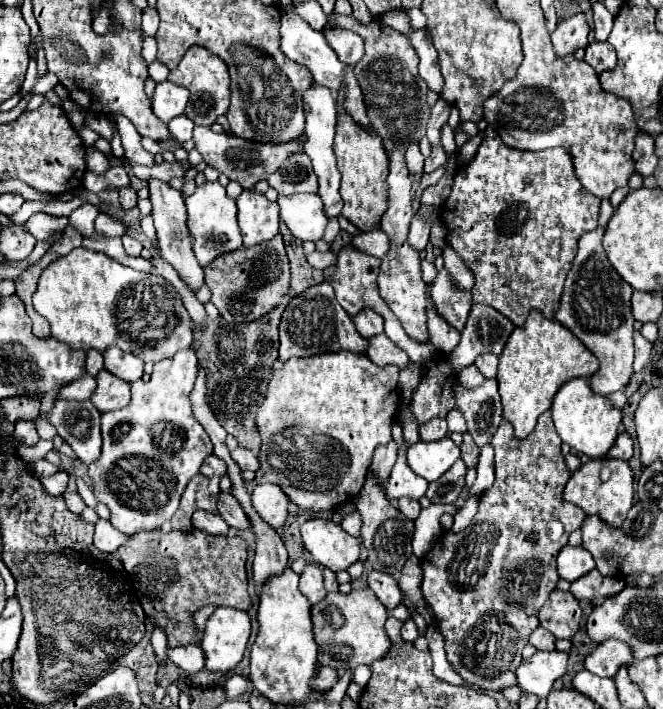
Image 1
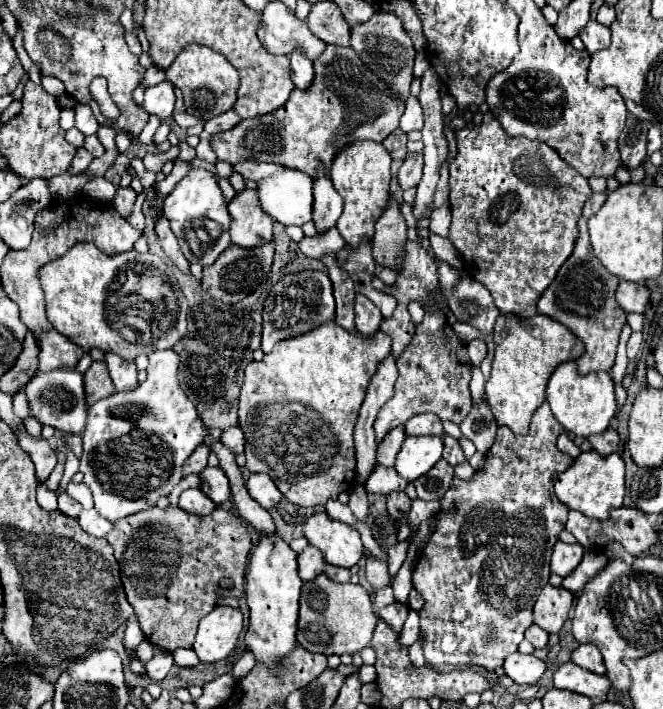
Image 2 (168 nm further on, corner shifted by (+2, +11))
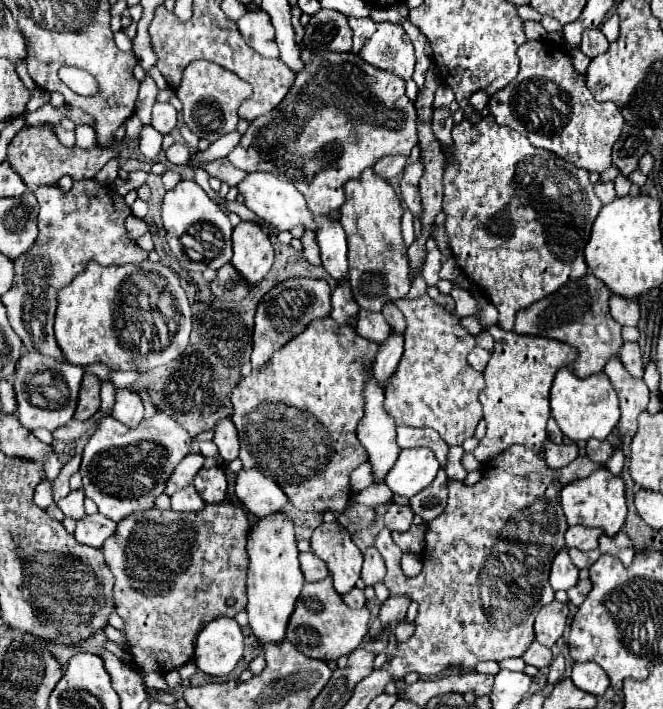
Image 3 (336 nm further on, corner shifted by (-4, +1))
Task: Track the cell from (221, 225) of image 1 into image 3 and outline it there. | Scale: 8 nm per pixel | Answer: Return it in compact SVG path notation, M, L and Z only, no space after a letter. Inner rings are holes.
M180 180L174 190L166 192L162 204L162 222L164 228L168 230L166 236L168 244L182 268L204 272L206 268L218 270L230 262L232 258L230 220L194 180Z

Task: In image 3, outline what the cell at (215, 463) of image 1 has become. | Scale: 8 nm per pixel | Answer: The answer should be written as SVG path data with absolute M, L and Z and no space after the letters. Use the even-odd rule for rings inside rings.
M188 454L174 470L174 474L170 476L168 484L166 484L166 494L174 494L186 486L190 486L198 474L198 470L202 470L204 466L204 456L202 454Z

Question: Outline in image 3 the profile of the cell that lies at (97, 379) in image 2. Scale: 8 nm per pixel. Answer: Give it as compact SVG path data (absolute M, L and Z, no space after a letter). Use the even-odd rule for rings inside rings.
M84 374L74 418L88 420L98 412L98 408L100 408L100 378L94 374Z

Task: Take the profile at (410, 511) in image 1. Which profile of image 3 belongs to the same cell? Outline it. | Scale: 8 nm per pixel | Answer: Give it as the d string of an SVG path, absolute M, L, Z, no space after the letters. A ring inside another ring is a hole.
M390 504L386 514L384 514L384 526L390 530L398 530L398 532L406 532L414 522L414 512L412 508L406 504Z

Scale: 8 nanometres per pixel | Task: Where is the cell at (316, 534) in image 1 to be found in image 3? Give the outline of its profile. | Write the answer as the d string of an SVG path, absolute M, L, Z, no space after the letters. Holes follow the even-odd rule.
M320 524L312 534L312 552L322 558L334 578L338 594L346 594L356 586L362 570L362 552L352 542L350 532L340 524Z

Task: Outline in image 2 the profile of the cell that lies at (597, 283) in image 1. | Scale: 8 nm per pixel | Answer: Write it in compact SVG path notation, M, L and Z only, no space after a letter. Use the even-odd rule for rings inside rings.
M592 192L584 204L582 210L582 218L580 218L580 238L576 240L574 252L572 256L562 264L562 268L558 270L556 278L552 280L552 284L544 290L544 294L540 296L540 300L536 302L536 310L538 314L550 316L552 320L564 324L574 336L578 336L584 342L584 354L576 360L578 372L580 374L588 374L588 372L596 372L596 370L610 370L614 364L614 356L616 356L616 348L618 348L618 338L620 332L626 324L626 312L618 308L616 304L616 276L612 276L602 264L600 260L596 260L590 240L588 240L588 218L600 210L600 206L606 200L606 192Z

